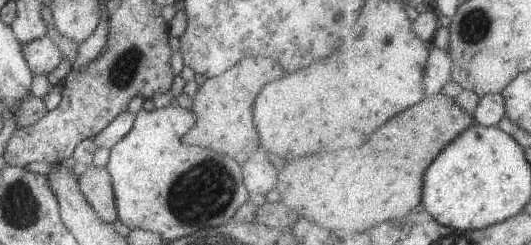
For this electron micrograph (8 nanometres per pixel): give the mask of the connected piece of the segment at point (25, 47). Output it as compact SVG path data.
M47 37L29 40L27 44L20 45L23 58L33 75L47 75L61 62L59 48Z

